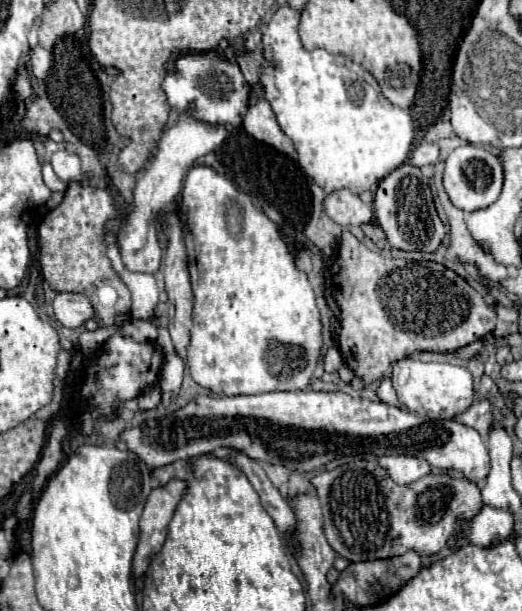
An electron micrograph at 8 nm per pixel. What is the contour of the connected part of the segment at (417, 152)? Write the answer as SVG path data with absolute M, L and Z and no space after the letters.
M419 143L409 157L409 163L415 167L435 165L437 161L439 161L439 145L435 143Z

